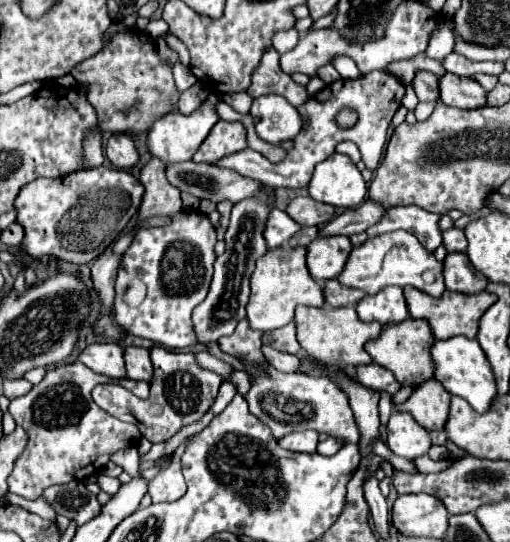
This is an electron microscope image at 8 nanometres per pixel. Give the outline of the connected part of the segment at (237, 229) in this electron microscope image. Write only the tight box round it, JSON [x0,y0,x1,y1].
[193,199,271,345]

